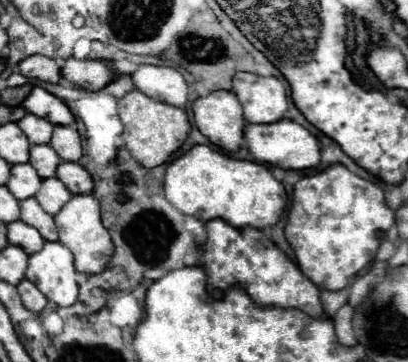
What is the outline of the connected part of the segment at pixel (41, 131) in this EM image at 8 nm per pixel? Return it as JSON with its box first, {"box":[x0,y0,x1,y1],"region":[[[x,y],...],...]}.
{"box":[19,113,53,143],"region":[[[27,113],[19,123],[19,129],[27,135],[29,143],[49,143],[51,139],[51,131],[53,131],[53,125],[37,115],[31,115]]]}

